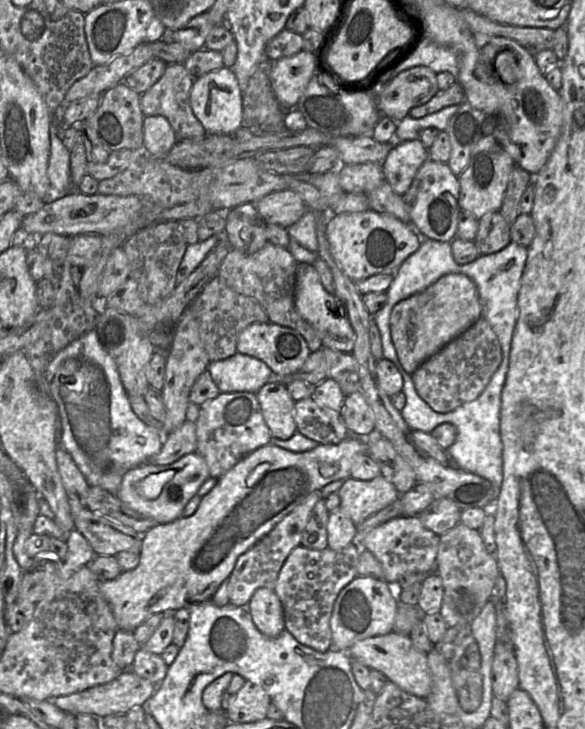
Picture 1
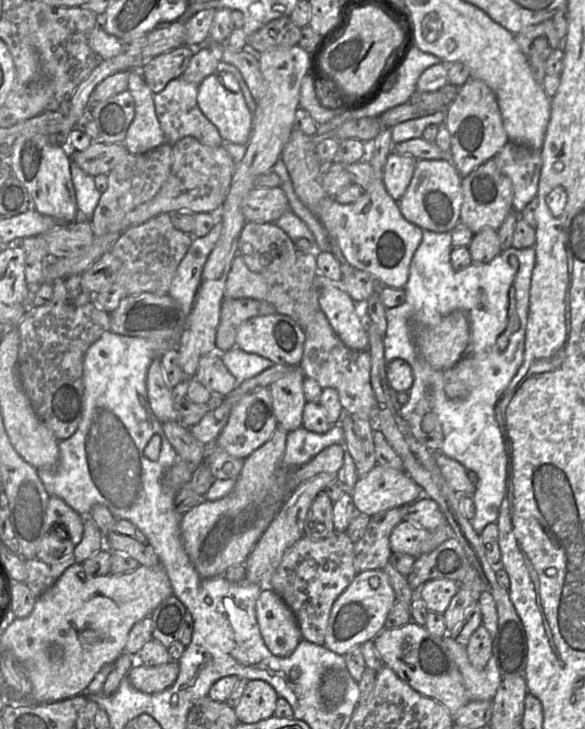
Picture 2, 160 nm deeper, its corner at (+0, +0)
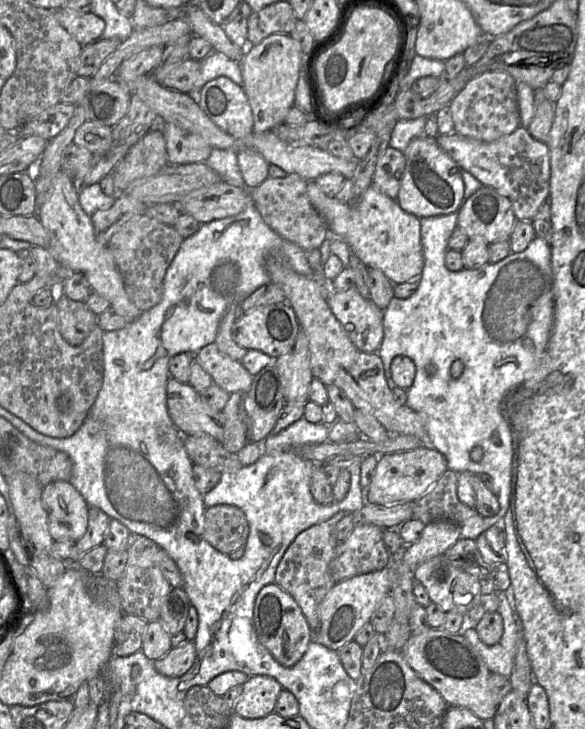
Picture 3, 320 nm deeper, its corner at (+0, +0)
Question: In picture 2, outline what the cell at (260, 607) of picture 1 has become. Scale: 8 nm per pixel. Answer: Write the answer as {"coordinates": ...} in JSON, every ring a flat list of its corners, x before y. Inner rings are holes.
{"coordinates":[[271,587,259,594,256,618,267,648,278,657,290,656,303,639,294,613]]}

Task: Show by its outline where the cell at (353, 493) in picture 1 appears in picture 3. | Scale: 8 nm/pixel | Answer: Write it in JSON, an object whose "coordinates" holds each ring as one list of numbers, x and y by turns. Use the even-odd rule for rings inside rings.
{"coordinates":[[430,445,410,451,379,455,367,491,366,504,390,505,415,502,433,487,447,469,445,457]]}

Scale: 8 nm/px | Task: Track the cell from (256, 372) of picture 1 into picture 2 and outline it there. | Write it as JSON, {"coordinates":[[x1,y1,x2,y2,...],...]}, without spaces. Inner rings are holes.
{"coordinates":[[234,347,221,354,221,359,235,377,237,384,256,376,271,367,274,363,260,355,247,353]]}

